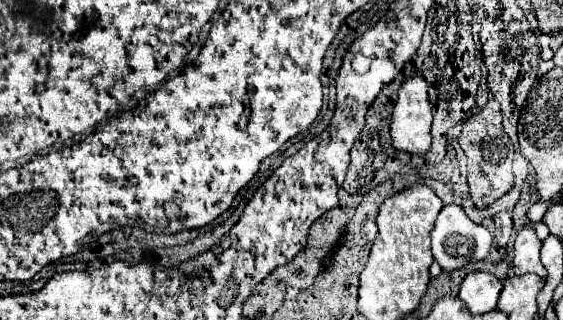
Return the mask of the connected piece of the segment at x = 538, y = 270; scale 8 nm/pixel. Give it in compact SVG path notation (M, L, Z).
M524 226L522 232L518 232L518 242L514 246L514 274L522 276L528 272L538 274L540 278L546 278L546 268L540 262L540 248L542 242L538 240L532 226Z

